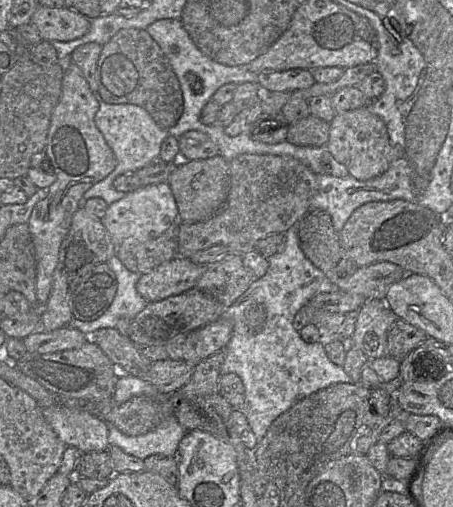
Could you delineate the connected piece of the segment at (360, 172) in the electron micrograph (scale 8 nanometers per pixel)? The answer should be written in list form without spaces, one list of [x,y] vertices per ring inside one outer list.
[[[368,106],[336,113],[329,125],[329,139],[325,146],[335,160],[347,168],[351,176],[366,181],[388,169],[392,146],[387,127]]]

